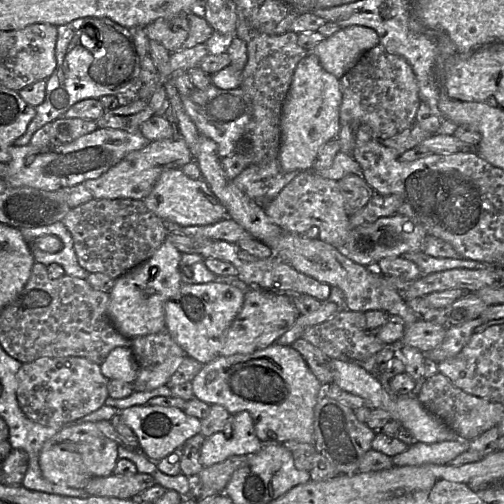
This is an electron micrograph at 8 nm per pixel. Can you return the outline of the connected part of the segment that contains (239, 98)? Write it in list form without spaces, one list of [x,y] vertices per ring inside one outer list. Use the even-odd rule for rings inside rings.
[[[211,84],[206,89],[195,88],[190,95],[181,96],[181,99],[200,135],[216,142],[220,158],[235,153],[237,141],[252,118],[253,105],[250,97],[240,87],[221,89]]]

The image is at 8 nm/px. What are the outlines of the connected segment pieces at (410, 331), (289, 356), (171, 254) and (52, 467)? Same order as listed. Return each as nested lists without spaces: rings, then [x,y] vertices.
[[[417,319],[414,323],[405,326],[398,345],[411,346],[425,353],[442,343],[446,330],[447,326]]]
[[[274,343],[251,353],[237,353],[231,356],[217,356],[213,361],[203,364],[192,380],[194,397],[209,404],[218,404],[232,415],[247,411],[250,413],[256,436],[264,443],[289,440],[315,444],[314,409],[322,395],[324,385],[315,377],[304,358],[291,346]]]
[[[165,240],[151,258],[115,279],[109,291],[108,314],[119,333],[133,339],[166,329],[164,305],[183,285],[181,255],[170,241]]]
[[[95,422],[65,427],[48,439],[39,454],[42,475],[50,482],[84,489],[90,479],[113,474],[118,460],[118,444],[107,438]]]

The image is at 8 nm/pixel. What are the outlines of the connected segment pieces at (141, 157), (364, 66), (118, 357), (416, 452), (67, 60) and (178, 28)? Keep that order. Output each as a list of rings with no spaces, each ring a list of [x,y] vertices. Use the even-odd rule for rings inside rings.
[[[162,139],[150,142],[140,150],[128,153],[119,163],[95,179],[86,180],[83,185],[95,199],[128,198],[143,200],[154,189],[160,175],[170,169],[180,169],[194,161],[193,155],[184,140]]]
[[[377,44],[362,54],[357,63],[340,78],[342,100],[340,122],[358,120],[368,125],[377,139],[390,138],[408,128],[420,104],[419,87],[410,64]]]
[[[116,347],[100,364],[100,369],[109,380],[118,379],[133,384],[139,372],[139,365],[131,348]]]
[[[456,438],[454,440],[424,443],[416,441],[407,450],[392,457],[393,465],[448,464],[459,454],[469,450],[469,441]]]
[[[83,17],[57,26],[55,47],[56,68],[46,80],[44,101],[35,107],[36,115],[26,132],[14,141],[15,146],[27,145],[32,135],[43,125],[51,123],[75,103],[87,99],[99,99],[105,95],[130,95],[140,84],[140,57],[135,47],[132,29],[110,18]]]
[[[182,11],[159,18],[144,27],[147,37],[162,44],[170,53],[205,43],[214,33],[200,11]]]

